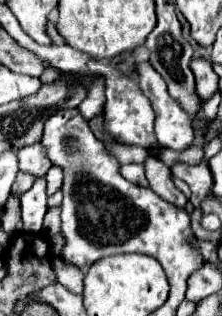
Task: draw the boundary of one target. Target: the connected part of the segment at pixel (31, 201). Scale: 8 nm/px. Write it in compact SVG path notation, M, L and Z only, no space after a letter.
M36 178L34 186L22 194L22 222L24 232L40 232L42 230L42 218L48 208L48 194L46 194L46 178Z

